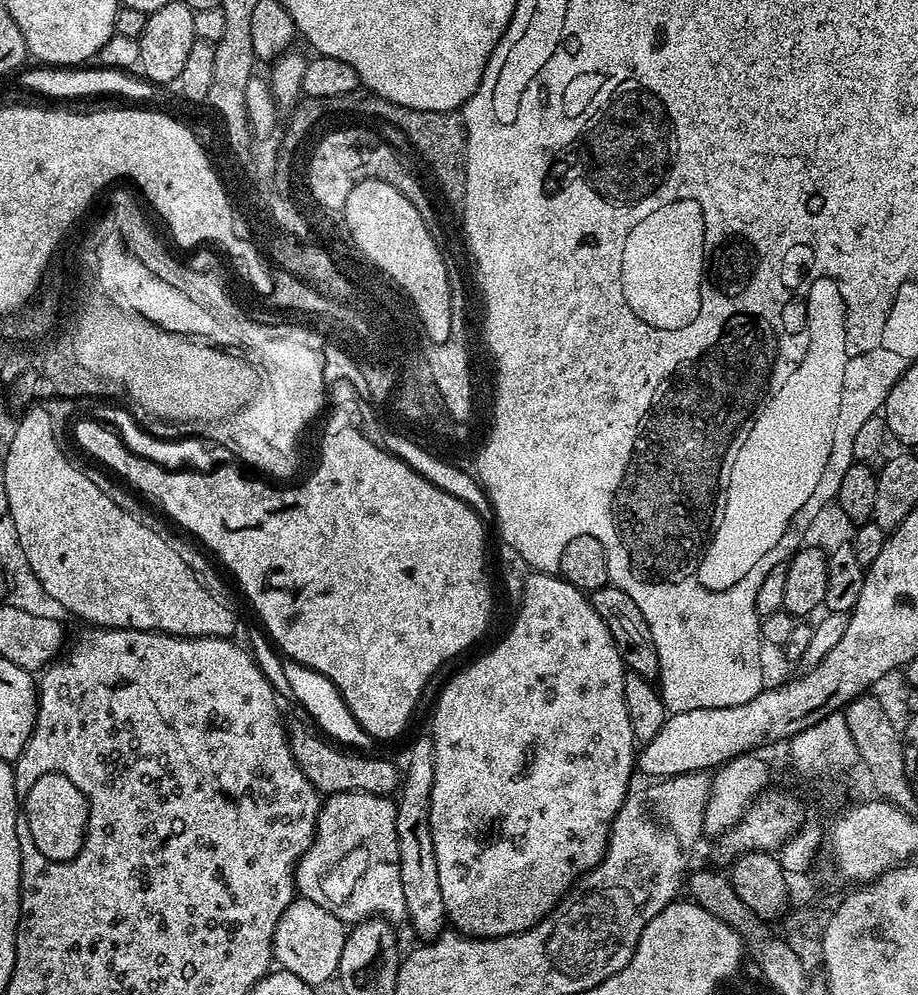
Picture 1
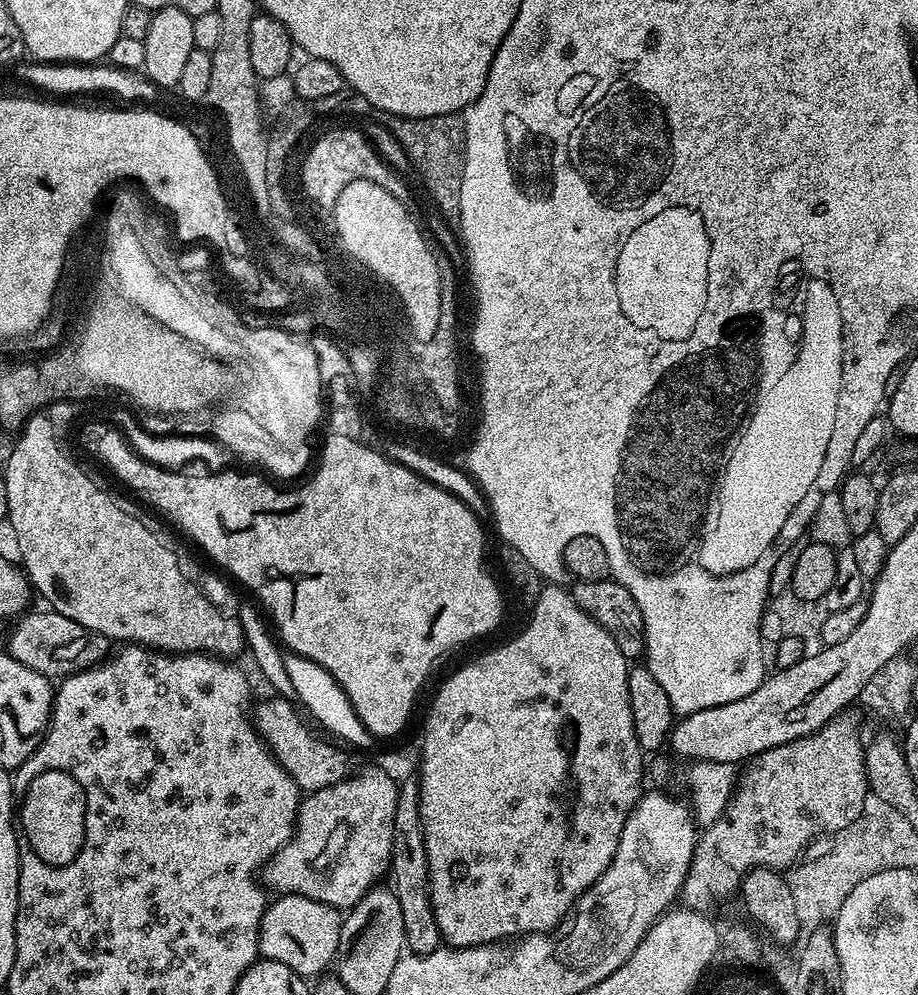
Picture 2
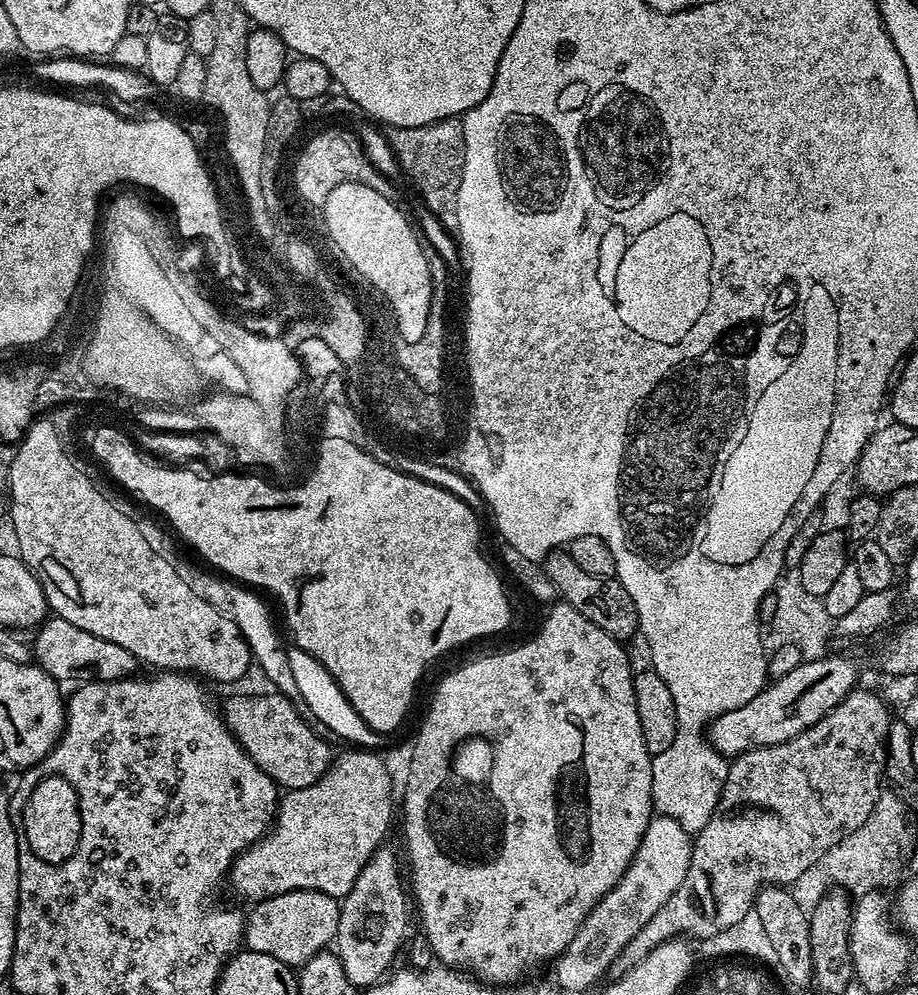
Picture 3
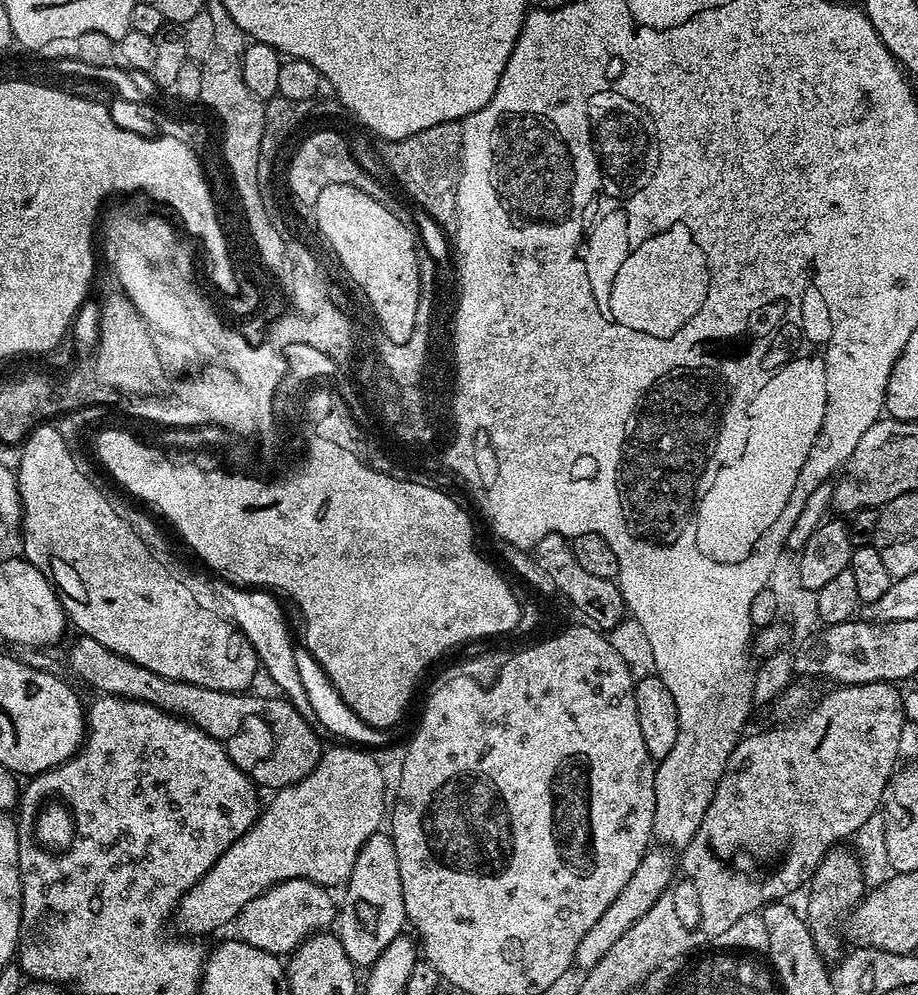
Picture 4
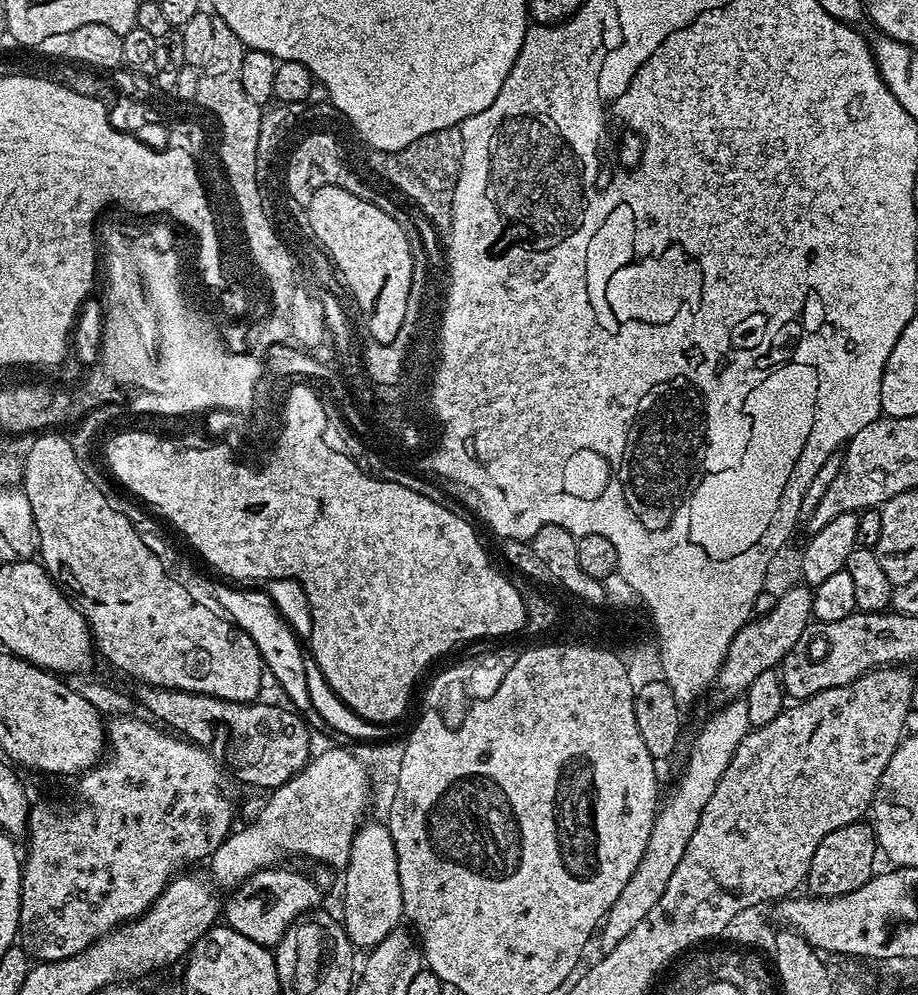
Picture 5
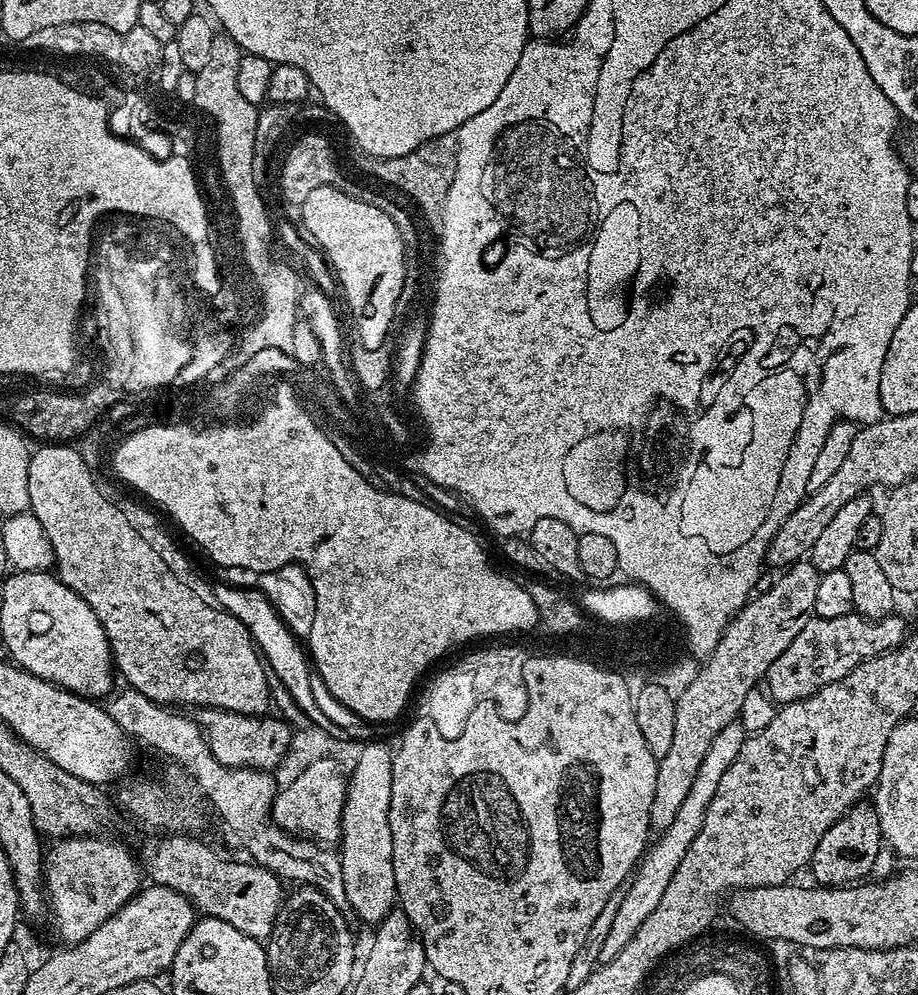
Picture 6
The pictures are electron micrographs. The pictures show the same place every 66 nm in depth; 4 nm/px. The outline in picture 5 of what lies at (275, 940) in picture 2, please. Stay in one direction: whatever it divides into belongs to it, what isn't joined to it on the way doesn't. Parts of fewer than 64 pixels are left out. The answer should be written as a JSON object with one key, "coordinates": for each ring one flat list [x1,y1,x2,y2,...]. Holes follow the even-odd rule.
{"coordinates":[[273,866,255,872,229,895,232,897,226,900,222,908,227,927,238,930,238,934,246,934,250,942,274,946,284,937,291,924,317,907,315,904,320,900,321,886,311,875,303,876,284,867]]}

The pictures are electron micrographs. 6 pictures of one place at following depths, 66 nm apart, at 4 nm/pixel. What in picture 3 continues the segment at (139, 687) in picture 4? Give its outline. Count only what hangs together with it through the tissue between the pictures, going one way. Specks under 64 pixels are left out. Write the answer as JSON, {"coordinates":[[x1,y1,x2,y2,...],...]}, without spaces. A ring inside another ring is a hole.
{"coordinates":[[53,615,35,629,36,641,31,641,35,663,57,682,76,680,75,682,114,682,127,680,138,672,138,662,130,650,118,646,115,642,106,642,106,638,97,638,87,630,66,622,61,616],[268,690,265,696,232,696,222,704,222,715,236,741,281,789,314,786,332,765,333,749,298,718,298,710,275,690]]}

